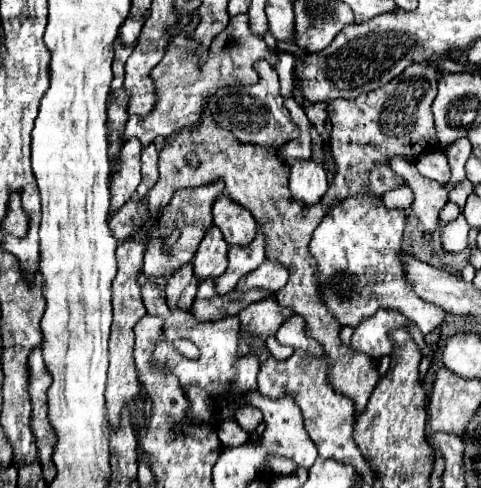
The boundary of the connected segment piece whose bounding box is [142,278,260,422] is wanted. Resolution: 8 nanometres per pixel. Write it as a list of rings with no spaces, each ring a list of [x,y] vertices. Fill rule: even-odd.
[[[156,278],[156,284],[148,284],[148,280],[144,280],[142,300],[144,300],[144,306],[150,316],[162,316],[166,320],[164,340],[156,346],[156,352],[154,352],[154,368],[162,370],[166,366],[168,372],[172,372],[180,378],[180,384],[186,390],[186,396],[192,404],[190,416],[202,418],[206,422],[212,420],[212,414],[216,414],[216,404],[218,404],[220,392],[226,386],[230,386],[230,380],[232,380],[234,390],[238,390],[238,392],[256,388],[256,374],[260,368],[256,356],[246,356],[246,358],[236,356],[238,332],[240,332],[238,316],[226,316],[224,320],[218,320],[218,322],[198,322],[198,320],[194,320],[192,312],[182,310],[182,308],[170,308],[166,302],[166,294],[164,294],[164,278]],[[180,338],[186,338],[198,346],[198,350],[200,350],[198,360],[186,360],[172,348],[172,342],[180,340]]]

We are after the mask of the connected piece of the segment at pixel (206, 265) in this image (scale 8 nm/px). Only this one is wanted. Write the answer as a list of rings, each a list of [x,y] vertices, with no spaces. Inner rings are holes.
[[[216,226],[208,228],[208,232],[204,234],[192,264],[194,264],[194,274],[200,280],[218,278],[226,270],[226,266],[228,266],[228,244]]]

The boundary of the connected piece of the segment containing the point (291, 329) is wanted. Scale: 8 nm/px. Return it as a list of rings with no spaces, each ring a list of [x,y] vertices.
[[[292,316],[290,320],[286,320],[282,324],[282,328],[276,332],[276,340],[280,344],[288,344],[292,348],[306,350],[308,354],[312,354],[316,358],[324,356],[324,348],[314,338],[306,336],[306,322],[302,316]]]

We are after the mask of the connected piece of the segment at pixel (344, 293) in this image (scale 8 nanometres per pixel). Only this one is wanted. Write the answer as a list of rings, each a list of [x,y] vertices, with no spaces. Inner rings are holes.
[[[356,194],[332,208],[316,228],[310,252],[318,260],[316,278],[322,286],[322,300],[342,326],[356,328],[378,308],[392,308],[418,324],[422,334],[438,328],[446,312],[440,306],[420,300],[404,280],[400,262],[406,212],[384,208],[382,196]]]

